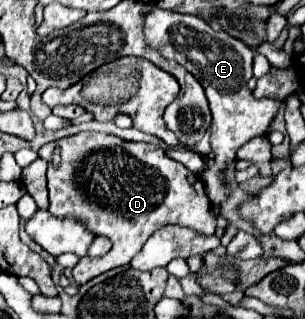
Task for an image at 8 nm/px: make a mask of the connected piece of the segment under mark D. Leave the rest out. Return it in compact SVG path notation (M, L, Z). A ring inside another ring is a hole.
M83 131L83 133L71 135L71 137L59 139L59 141L45 143L39 149L39 157L43 157L45 161L51 161L51 151L57 145L63 149L63 155L61 155L59 167L53 167L49 163L49 169L47 169L49 213L55 217L75 217L77 221L87 225L87 229L91 229L91 233L103 235L103 237L111 239L111 243L113 243L111 251L103 259L85 259L85 257L79 259L79 263L73 267L73 281L77 285L83 285L89 279L93 279L109 269L127 265L141 251L145 241L163 225L181 225L181 227L193 229L201 235L215 233L215 217L209 215L211 203L207 201L203 181L195 173L191 173L185 165L165 157L165 151L161 147L149 145L149 143L125 141L115 135Z

